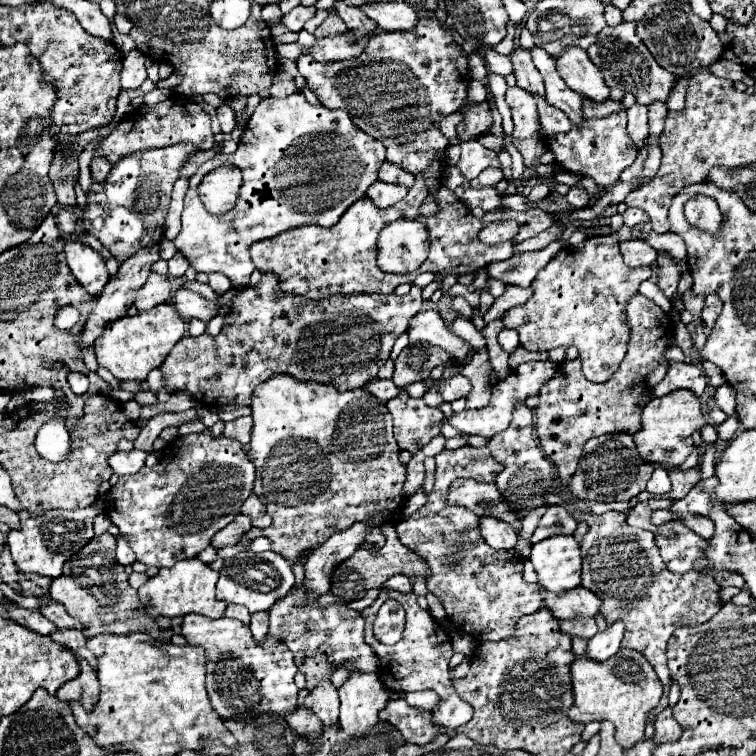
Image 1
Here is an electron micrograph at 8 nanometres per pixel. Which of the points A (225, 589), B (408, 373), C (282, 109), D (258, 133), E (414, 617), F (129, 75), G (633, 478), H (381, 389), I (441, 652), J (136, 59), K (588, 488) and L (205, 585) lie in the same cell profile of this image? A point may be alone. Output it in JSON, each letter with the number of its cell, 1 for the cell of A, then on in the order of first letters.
{"A":1,"B":2,"C":3,"D":3,"E":4,"F":5,"G":6,"H":7,"I":4,"J":5,"K":6,"L":8}

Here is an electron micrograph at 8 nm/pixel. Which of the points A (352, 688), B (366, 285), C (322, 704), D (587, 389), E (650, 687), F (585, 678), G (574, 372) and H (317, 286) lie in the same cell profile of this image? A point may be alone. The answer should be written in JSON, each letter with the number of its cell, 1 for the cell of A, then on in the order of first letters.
{"A":1,"B":2,"C":3,"D":4,"E":5,"F":5,"G":4,"H":2}

